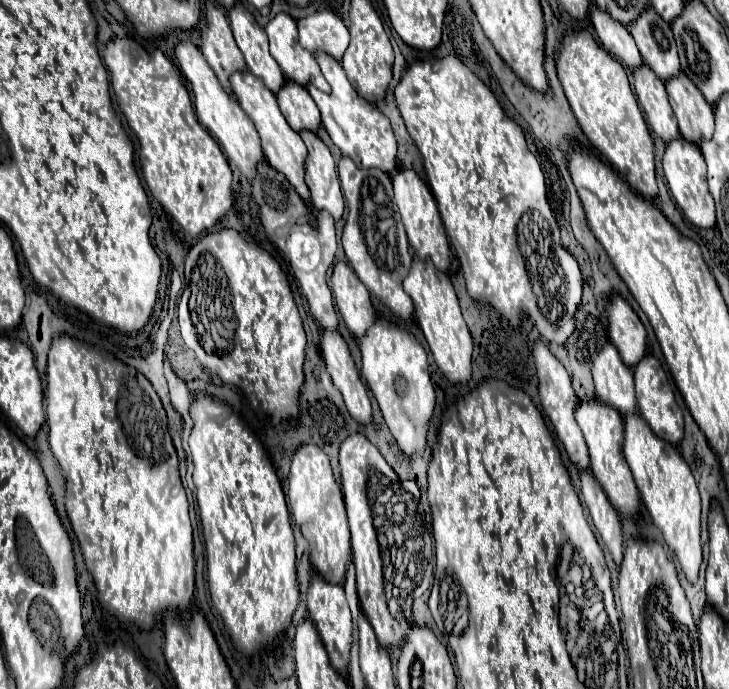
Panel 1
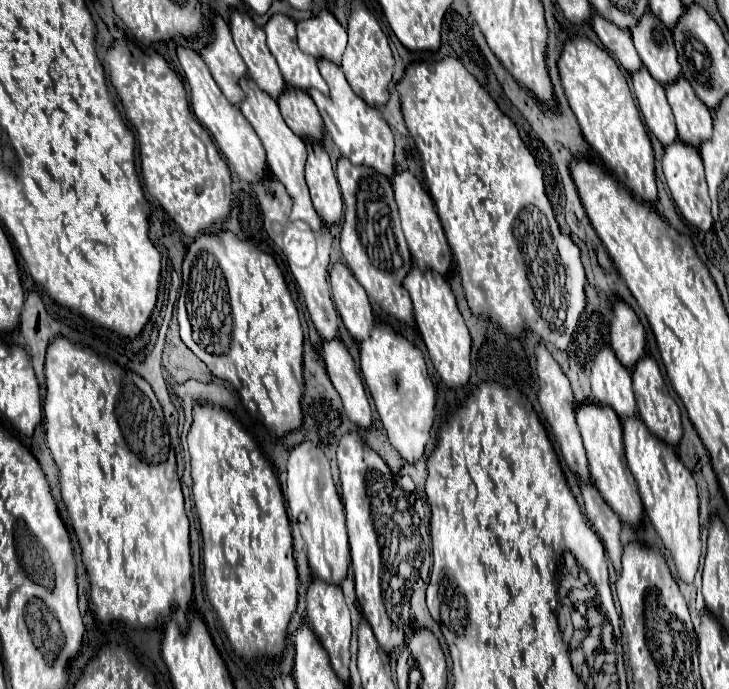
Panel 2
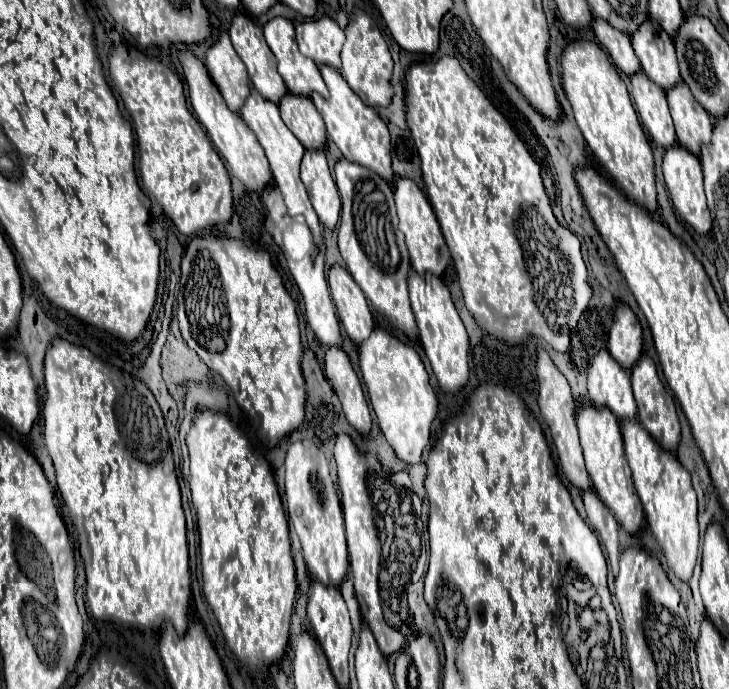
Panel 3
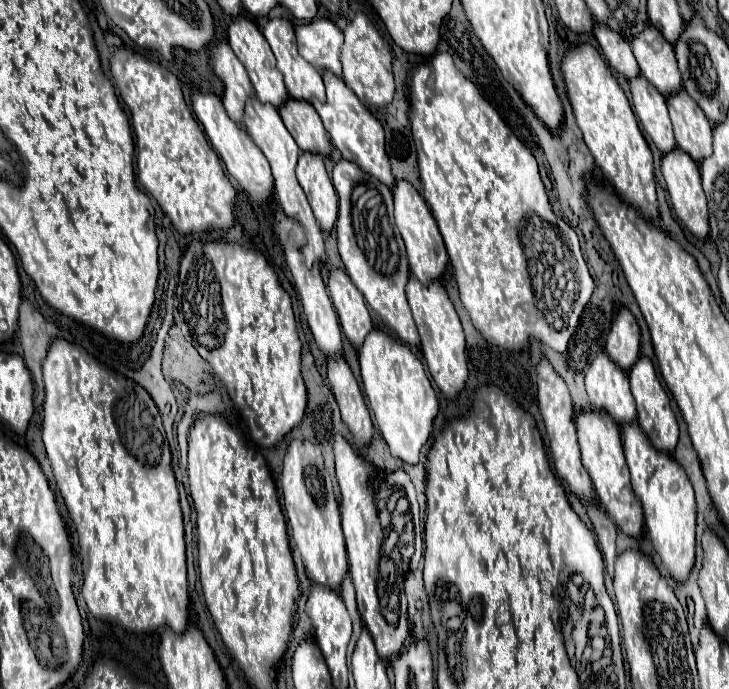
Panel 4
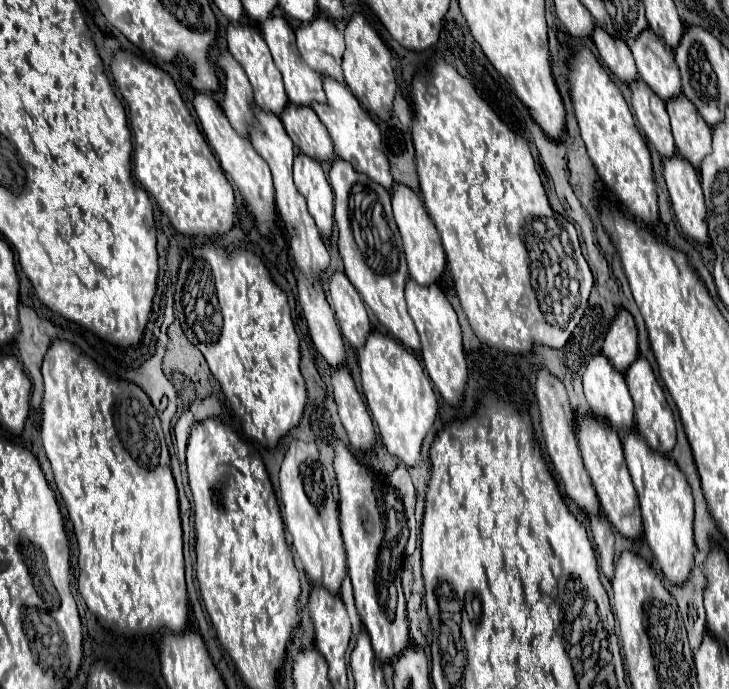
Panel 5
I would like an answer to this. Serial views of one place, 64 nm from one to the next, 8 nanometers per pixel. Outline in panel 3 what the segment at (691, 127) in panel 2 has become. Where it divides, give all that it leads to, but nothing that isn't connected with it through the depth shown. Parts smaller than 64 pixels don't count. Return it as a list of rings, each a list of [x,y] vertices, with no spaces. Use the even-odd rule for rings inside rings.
[[[684,82],[676,84],[676,88],[670,88],[666,96],[676,126],[678,144],[690,150],[694,156],[700,156],[700,148],[710,144],[712,138],[712,118],[694,100],[690,88]]]

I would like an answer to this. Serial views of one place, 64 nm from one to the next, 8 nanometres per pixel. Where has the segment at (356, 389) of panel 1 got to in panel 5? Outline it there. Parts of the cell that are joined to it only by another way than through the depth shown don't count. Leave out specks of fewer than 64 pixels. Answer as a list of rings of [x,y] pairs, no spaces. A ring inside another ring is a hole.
[[[338,368],[332,374],[332,390],[338,406],[338,416],[348,434],[350,446],[354,450],[370,452],[376,440],[374,426],[362,396],[356,390],[356,384],[346,368]]]

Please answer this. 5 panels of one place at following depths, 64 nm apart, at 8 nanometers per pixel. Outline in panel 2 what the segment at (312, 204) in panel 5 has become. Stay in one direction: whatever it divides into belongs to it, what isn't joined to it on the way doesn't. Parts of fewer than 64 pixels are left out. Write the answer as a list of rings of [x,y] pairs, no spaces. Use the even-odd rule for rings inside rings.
[[[308,142],[308,158],[306,158],[306,184],[310,190],[312,204],[328,226],[334,226],[342,220],[342,192],[338,188],[338,180],[334,176],[330,158],[322,144]]]

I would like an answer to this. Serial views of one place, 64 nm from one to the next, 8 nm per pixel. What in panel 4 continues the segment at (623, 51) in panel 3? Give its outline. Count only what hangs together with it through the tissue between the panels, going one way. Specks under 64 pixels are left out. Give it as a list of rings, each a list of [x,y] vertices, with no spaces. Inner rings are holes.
[[[596,24],[594,36],[596,36],[596,40],[602,48],[602,54],[604,54],[610,68],[614,68],[618,74],[622,74],[628,80],[640,74],[636,68],[636,58],[632,56],[630,44],[618,32],[612,32],[604,24]]]

